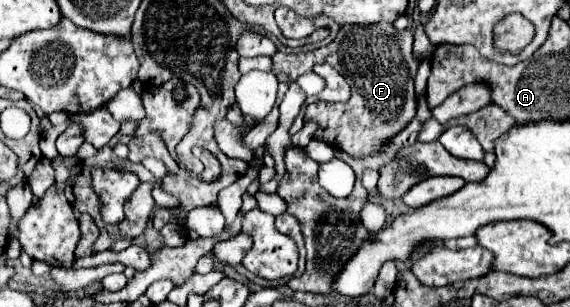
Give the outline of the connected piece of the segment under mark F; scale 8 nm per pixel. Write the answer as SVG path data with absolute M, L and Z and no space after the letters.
M392 23L348 25L342 27L336 39L326 47L292 55L276 51L272 55L272 71L284 71L292 79L296 79L302 73L312 71L316 63L338 67L350 85L352 97L346 103L310 103L306 107L304 121L316 121L318 129L314 133L314 139L322 139L324 143L354 157L364 157L382 151L388 139L402 131L416 115L414 77L420 59L412 55L412 43L412 31L396 31Z

